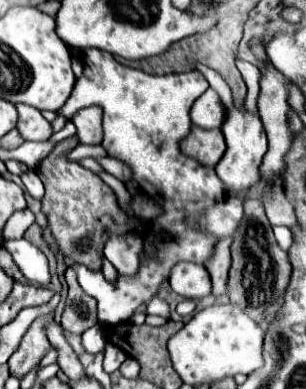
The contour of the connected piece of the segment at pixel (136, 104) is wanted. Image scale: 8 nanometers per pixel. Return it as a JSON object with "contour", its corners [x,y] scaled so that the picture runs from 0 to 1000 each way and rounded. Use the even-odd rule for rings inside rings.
{"contour":[[[278,126],[271,136],[271,193],[245,208],[225,254],[190,288],[229,311],[252,285],[275,278],[275,260],[291,260],[291,270],[324,270],[337,280],[330,378],[356,404],[402,414],[428,434],[435,465],[533,537],[533,553],[493,573],[487,599],[474,604],[474,620],[513,645],[500,656],[480,645],[467,650],[441,707],[382,707],[382,722],[356,728],[337,717],[330,697],[245,676],[252,717],[271,748],[317,769],[324,830],[376,835],[415,825],[461,784],[474,784],[480,810],[533,810],[552,820],[552,784],[520,763],[520,738],[552,717],[565,676],[631,671],[670,681],[716,620],[657,584],[650,558],[670,537],[735,512],[729,470],[709,460],[703,434],[650,424],[637,409],[618,409],[585,388],[592,357],[624,342],[618,280],[637,254],[683,229],[683,213],[650,183],[487,193],[461,177],[382,162],[350,131]]]}

